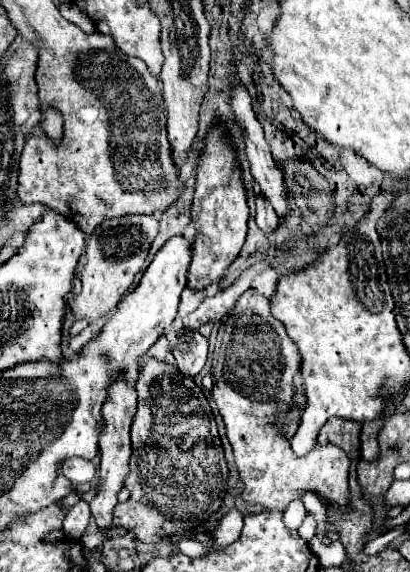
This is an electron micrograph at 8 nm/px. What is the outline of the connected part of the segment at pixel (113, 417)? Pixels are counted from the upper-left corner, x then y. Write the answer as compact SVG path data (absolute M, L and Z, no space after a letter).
M123 373L117 381L113 381L107 389L107 399L103 403L103 431L99 437L99 449L101 449L101 471L99 471L99 487L101 491L97 497L91 501L91 515L95 517L97 525L101 531L111 527L111 517L113 517L113 507L117 505L117 493L123 487L123 479L129 469L129 455L131 455L131 439L129 439L129 429L131 421L135 415L135 405L137 405L137 393L135 389L129 387L127 375Z

